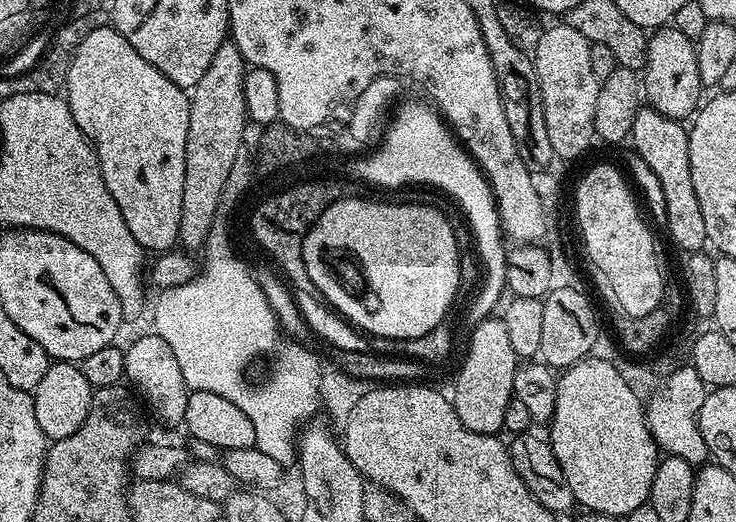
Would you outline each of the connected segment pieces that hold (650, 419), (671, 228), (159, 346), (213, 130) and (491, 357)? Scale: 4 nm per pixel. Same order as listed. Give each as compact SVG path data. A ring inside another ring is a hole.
M691 364L680 368L661 379L661 384L645 401L645 416L648 429L655 439L657 447L667 455L682 458L693 466L702 466L709 461L708 447L704 440L698 438L695 427L688 428L688 420L695 421L708 393L707 385L702 382L698 372Z
M650 106L641 107L634 118L630 148L654 170L666 200L666 230L668 236L681 248L681 253L701 251L708 244L706 221L702 219L702 206L694 194L694 178L690 178L690 146L688 128L679 120L671 120Z
M149 332L138 337L130 346L127 345L124 354L124 373L127 381L132 382L131 387L143 402L151 419L153 417L164 426L179 427L183 423L190 390L185 386L185 378L178 362L175 361L174 352L161 336Z
M225 42L218 46L206 74L198 78L190 90L190 130L186 138L186 174L182 174L182 218L179 243L185 249L203 249L209 227L217 223L222 207L222 190L234 166L234 158L242 155L240 143L244 127L249 127L244 74L246 65L238 46ZM185 244L185 245L184 245Z
M489 318L479 321L475 325L472 337L468 340L468 357L456 376L456 389L450 392L452 409L458 414L462 426L466 430L474 430L474 434L497 435L503 429L506 418L506 402L513 400L512 387L514 386L514 374L518 358L514 354L514 346L510 346L510 338L506 335L506 326L503 319Z

